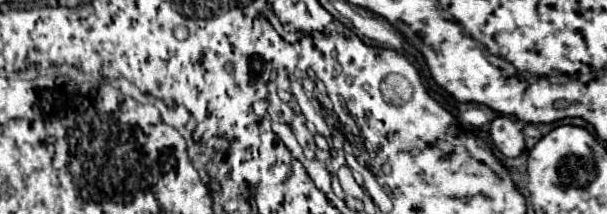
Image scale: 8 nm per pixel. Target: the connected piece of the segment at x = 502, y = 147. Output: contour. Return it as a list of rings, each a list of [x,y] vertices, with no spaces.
[[[496,116],[490,126],[490,138],[494,146],[508,158],[516,158],[524,150],[524,136],[514,120],[508,116]]]

